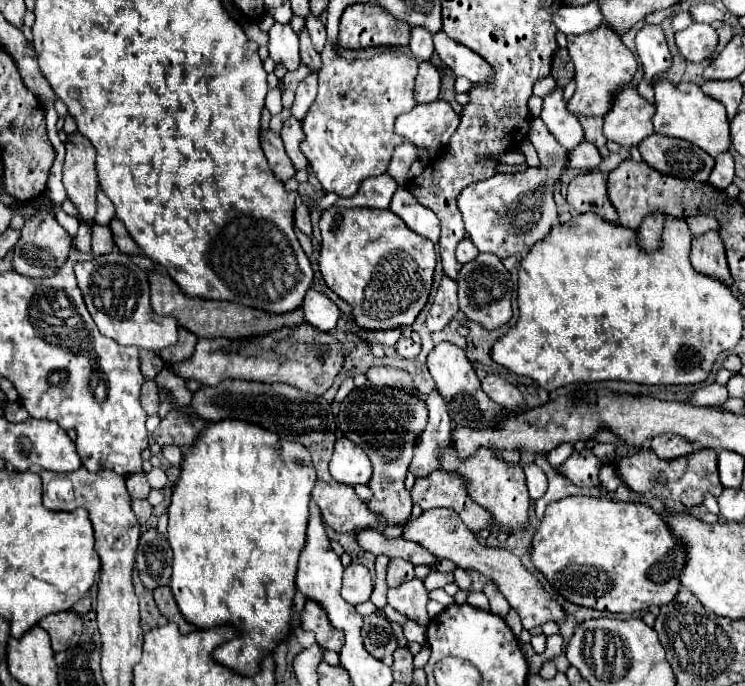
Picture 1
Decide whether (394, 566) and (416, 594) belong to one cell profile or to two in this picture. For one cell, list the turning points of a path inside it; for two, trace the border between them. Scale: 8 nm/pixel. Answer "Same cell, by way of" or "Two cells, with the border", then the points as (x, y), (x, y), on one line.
Two cells, with the border (388, 589), (399, 587), (401, 586), (401, 584), (404, 584), (405, 582), (408, 582), (409, 580), (412, 580), (415, 577)

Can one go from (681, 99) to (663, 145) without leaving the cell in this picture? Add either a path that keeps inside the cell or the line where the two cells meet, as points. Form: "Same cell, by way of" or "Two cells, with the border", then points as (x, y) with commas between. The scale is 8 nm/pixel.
Two cells, with the border (654, 133), (687, 140), (687, 142), (692, 142), (695, 146), (699, 146), (707, 154), (714, 157)

